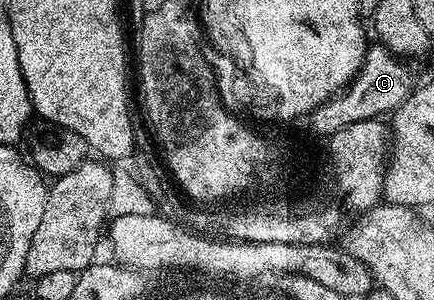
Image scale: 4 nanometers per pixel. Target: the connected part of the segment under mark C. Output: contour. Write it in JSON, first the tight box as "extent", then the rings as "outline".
{"extent":[311,44,415,138],"outline":[[[380,44],[370,45],[365,51],[360,71],[348,88],[337,93],[327,103],[320,104],[311,114],[312,132],[322,138],[328,138],[352,122],[372,120],[396,111],[415,86],[413,76],[404,64],[406,63],[402,59]]]}

